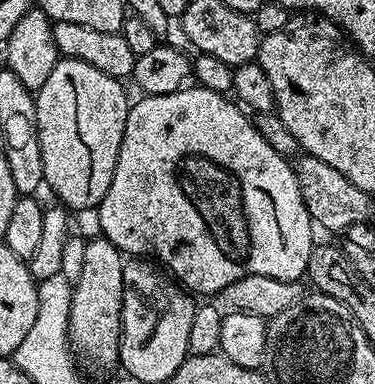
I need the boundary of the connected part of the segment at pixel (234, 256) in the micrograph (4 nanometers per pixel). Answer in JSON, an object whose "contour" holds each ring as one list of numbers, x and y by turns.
{"contour":[[187,85,164,95,143,95,136,103,134,100,128,106,125,137,121,137,121,153,117,157,117,169,113,173,109,193,105,193,105,197,99,202,98,211,102,238,109,240,128,256,154,257,188,292,196,296,214,297,221,289,225,289,225,285,233,285,233,281,246,275,277,277,281,281,290,279,299,281,307,274,307,262,313,246,313,238,311,239,313,224,311,215,305,209,301,189,297,185,294,166,281,153,277,153,277,149,273,149,273,145,269,145,269,141,265,141,261,133,257,133,252,116,238,102,232,101,227,95,218,95,198,85]]}

